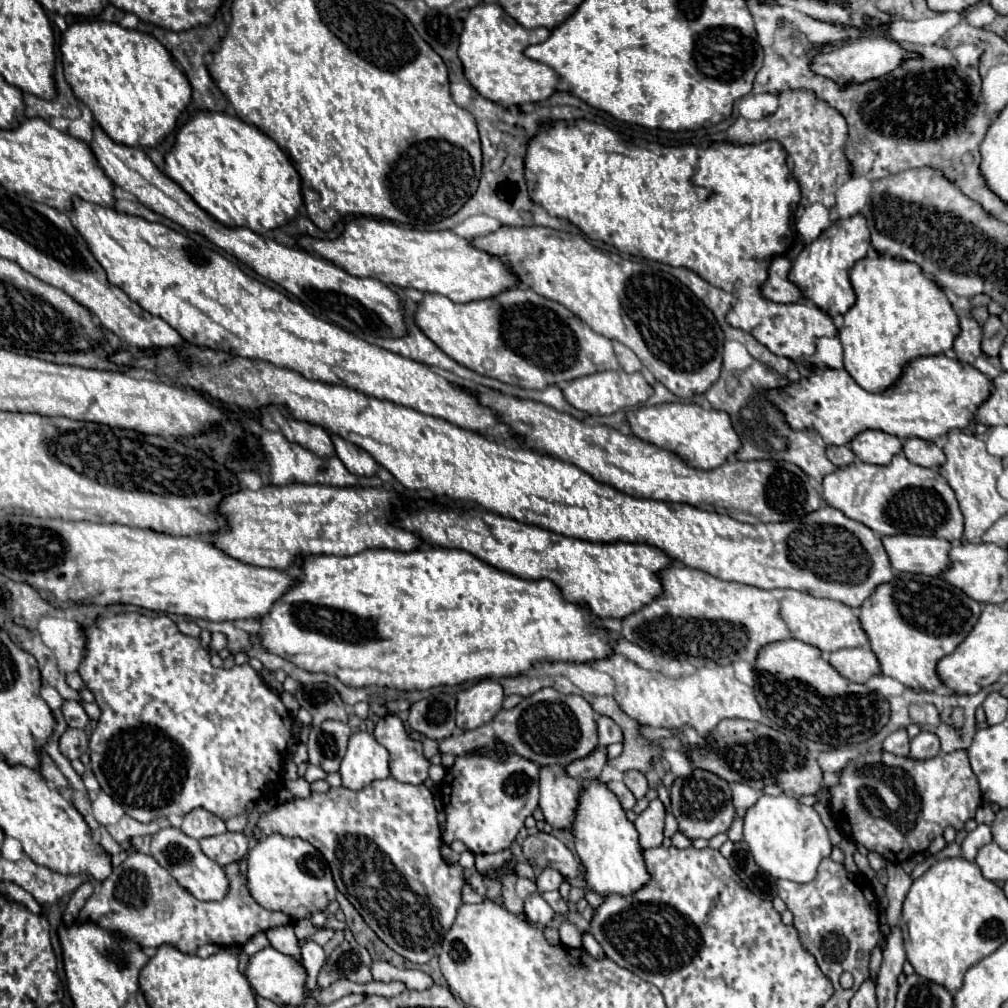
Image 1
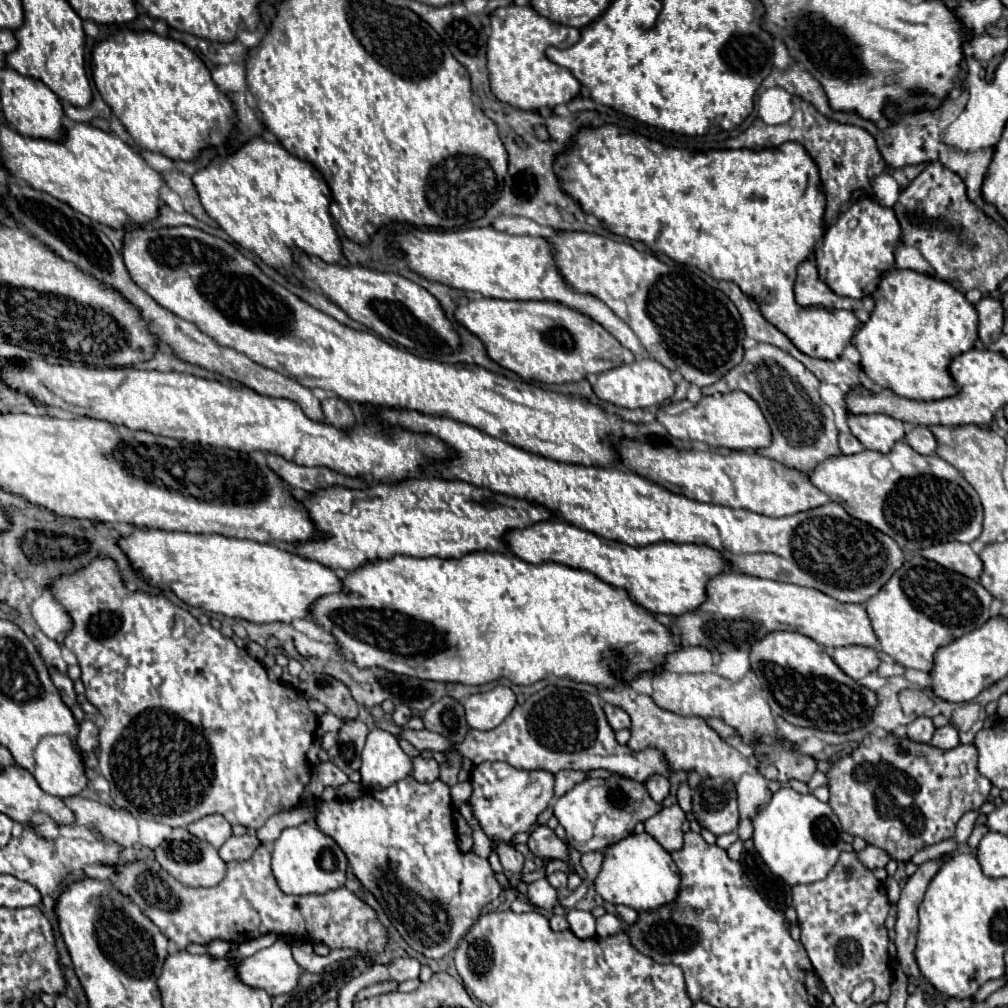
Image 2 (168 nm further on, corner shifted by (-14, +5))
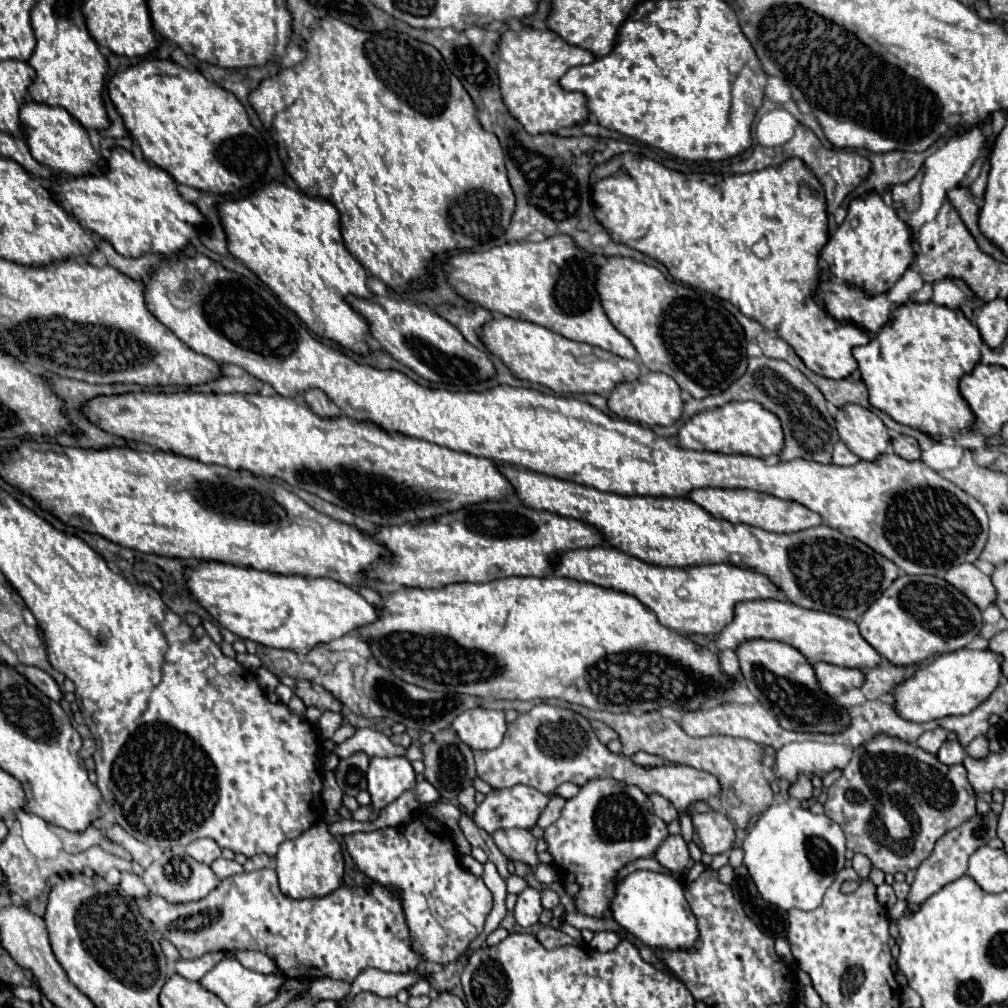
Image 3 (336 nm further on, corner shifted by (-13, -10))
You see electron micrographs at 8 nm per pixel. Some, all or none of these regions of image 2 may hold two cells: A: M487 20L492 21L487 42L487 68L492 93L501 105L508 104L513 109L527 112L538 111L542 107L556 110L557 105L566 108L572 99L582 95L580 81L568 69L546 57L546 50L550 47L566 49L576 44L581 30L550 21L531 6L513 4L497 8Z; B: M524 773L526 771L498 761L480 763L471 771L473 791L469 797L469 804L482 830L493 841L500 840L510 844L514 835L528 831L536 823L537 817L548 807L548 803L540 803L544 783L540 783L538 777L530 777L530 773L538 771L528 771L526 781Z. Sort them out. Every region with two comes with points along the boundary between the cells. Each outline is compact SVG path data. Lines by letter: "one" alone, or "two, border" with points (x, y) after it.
A: one
B: one

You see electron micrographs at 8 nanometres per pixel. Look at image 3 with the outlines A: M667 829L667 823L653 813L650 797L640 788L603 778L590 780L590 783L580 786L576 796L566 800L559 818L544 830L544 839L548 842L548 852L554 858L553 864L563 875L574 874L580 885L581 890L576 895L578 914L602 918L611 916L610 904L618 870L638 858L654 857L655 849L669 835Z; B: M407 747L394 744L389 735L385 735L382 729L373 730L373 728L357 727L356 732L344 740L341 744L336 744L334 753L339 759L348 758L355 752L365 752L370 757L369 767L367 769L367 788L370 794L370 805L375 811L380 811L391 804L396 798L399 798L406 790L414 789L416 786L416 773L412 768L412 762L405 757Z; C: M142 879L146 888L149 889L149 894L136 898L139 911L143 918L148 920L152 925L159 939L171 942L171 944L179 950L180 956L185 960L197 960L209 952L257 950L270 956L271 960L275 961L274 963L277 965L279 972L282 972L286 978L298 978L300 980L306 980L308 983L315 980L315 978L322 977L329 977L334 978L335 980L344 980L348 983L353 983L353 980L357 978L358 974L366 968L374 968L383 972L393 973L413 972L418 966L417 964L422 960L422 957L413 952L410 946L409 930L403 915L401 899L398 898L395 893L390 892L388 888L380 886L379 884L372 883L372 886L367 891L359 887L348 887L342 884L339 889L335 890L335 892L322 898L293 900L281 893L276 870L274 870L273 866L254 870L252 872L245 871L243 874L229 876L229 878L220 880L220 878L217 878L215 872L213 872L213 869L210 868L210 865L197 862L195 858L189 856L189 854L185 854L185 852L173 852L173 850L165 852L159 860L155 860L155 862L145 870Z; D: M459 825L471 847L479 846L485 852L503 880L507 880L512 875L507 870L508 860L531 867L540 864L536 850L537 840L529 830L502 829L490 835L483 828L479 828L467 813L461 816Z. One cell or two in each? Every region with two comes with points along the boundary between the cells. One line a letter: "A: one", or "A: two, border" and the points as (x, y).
A: one
B: two, border (370, 757), (375, 755), (402, 755), (404, 757)
C: two, border (220, 880), (206, 895), (186, 902), (173, 903), (160, 895), (149, 893)
D: two, border (492, 835), (494, 844), (508, 859)

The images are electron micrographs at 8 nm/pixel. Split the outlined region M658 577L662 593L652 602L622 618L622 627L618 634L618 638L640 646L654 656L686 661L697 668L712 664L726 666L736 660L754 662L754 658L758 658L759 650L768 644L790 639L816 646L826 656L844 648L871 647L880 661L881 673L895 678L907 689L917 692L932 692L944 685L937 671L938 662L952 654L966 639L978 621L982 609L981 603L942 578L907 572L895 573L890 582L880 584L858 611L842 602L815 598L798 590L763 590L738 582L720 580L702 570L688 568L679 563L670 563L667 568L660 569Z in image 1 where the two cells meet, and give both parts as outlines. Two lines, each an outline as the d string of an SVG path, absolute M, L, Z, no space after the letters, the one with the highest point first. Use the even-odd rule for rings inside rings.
M670 563L667 568L660 569L658 577L662 593L652 602L622 618L622 627L618 634L618 638L640 646L654 656L686 661L697 668L712 664L726 666L736 660L754 662L754 658L758 658L759 650L782 640L795 639L806 642L816 646L826 656L835 650L870 645L857 610L836 600L815 598L798 590L781 588L763 590L738 582L724 581L702 570L688 568L679 563Z
M903 572L895 573L894 579L890 582L880 584L857 612L862 629L869 638L869 647L880 661L881 673L889 678L895 678L907 689L932 692L944 685L937 671L938 662L952 654L956 647L966 639L978 621L981 609L981 603L964 594L956 586L951 586L942 578Z

